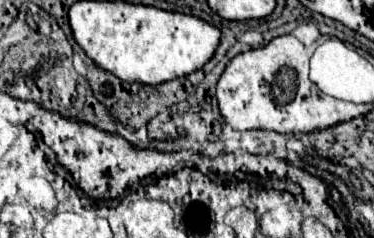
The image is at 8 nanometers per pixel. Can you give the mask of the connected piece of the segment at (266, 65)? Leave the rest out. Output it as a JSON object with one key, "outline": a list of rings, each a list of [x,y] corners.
{"outline":[[[293,34],[279,36],[267,46],[235,56],[217,84],[219,112],[237,130],[273,130],[279,134],[309,134],[347,122],[347,102],[323,94],[309,80],[309,60],[317,42],[307,46]]]}

